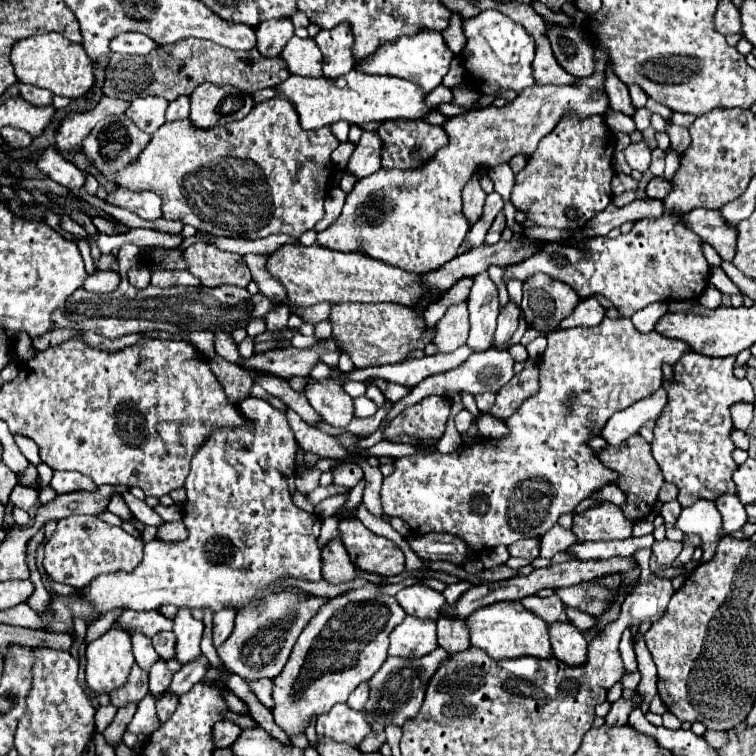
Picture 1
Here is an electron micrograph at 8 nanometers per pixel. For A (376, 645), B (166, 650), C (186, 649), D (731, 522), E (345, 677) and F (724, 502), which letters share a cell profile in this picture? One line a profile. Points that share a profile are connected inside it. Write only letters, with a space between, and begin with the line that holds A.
A E
B
C
D F

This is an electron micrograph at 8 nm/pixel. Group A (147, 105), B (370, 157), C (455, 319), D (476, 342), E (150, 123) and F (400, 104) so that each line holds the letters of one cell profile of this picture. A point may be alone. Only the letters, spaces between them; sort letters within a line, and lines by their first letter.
A E
B
C
D
F

